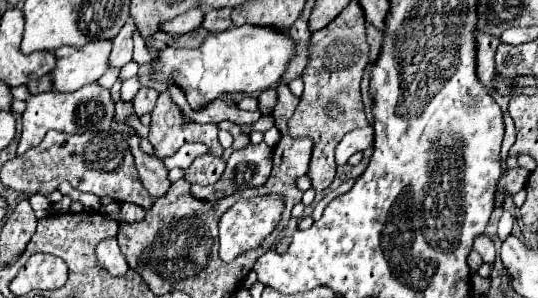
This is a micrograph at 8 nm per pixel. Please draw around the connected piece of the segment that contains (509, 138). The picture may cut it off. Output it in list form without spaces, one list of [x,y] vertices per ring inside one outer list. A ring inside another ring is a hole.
[[[505,113],[505,134],[503,138],[503,147],[501,147],[501,169],[505,171],[507,169],[507,155],[509,155],[509,149],[511,145],[515,143],[515,125],[513,125],[513,119]]]

